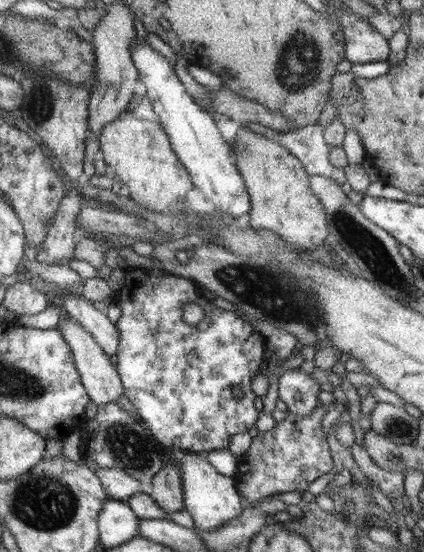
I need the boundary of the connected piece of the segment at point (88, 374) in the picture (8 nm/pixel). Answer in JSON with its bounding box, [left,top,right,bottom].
[57,315,124,409]

